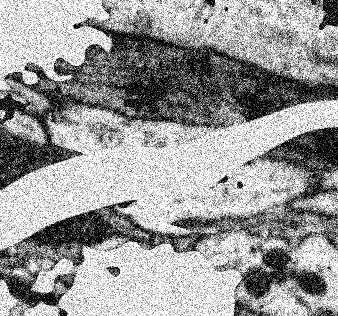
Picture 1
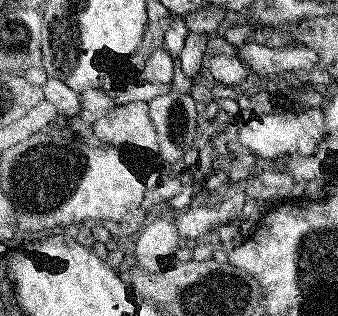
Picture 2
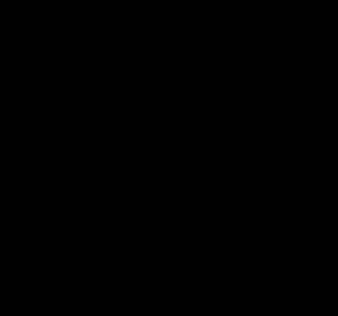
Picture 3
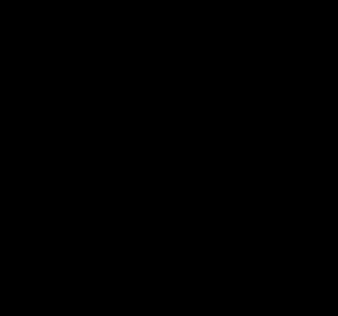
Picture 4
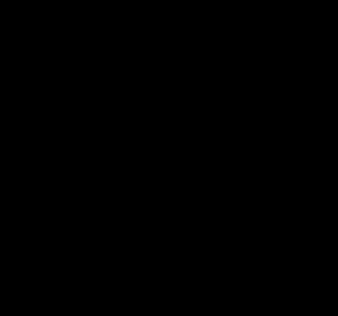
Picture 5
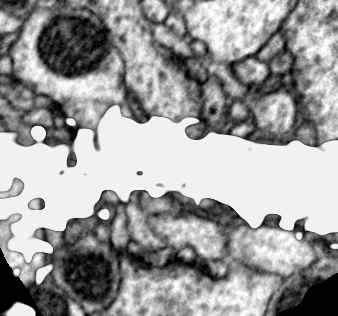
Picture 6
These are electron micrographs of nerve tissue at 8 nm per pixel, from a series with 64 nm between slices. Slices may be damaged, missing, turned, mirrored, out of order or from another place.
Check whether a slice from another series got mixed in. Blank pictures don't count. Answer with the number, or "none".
1

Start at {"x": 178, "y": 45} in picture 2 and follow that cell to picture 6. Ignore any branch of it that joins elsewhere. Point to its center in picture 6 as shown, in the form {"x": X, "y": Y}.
{"x": 282, "y": 62}

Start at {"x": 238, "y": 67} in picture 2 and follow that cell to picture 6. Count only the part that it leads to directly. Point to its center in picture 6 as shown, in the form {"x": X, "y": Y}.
{"x": 274, "y": 112}

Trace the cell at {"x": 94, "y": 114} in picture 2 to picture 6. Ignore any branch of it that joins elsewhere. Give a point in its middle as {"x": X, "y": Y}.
{"x": 175, "y": 22}

